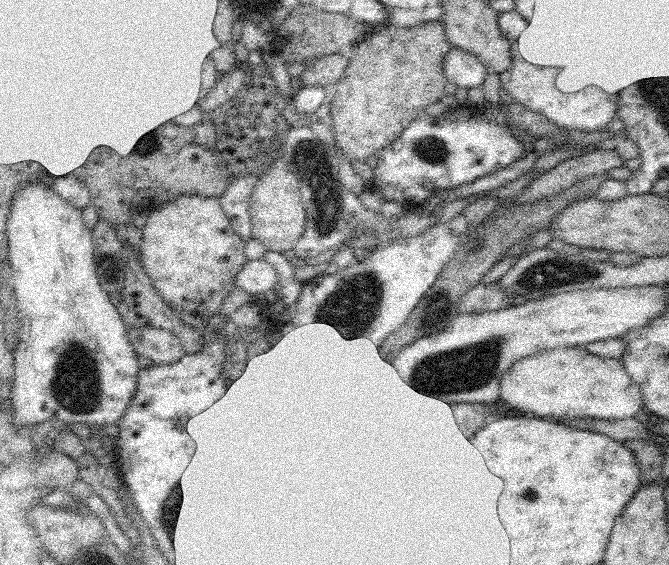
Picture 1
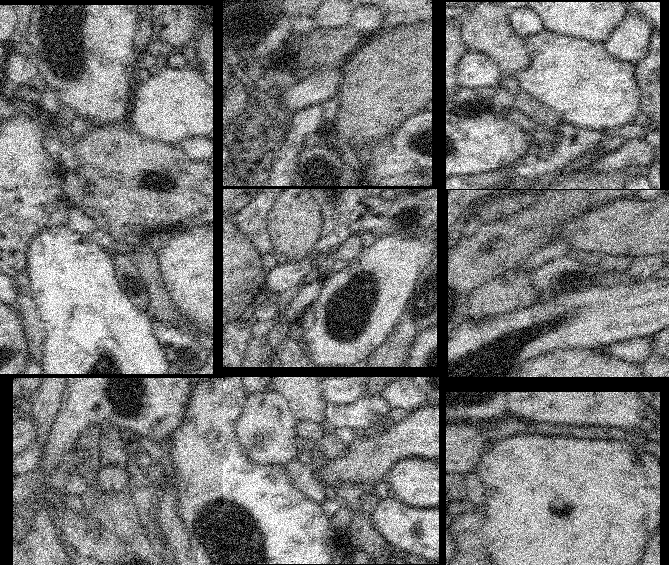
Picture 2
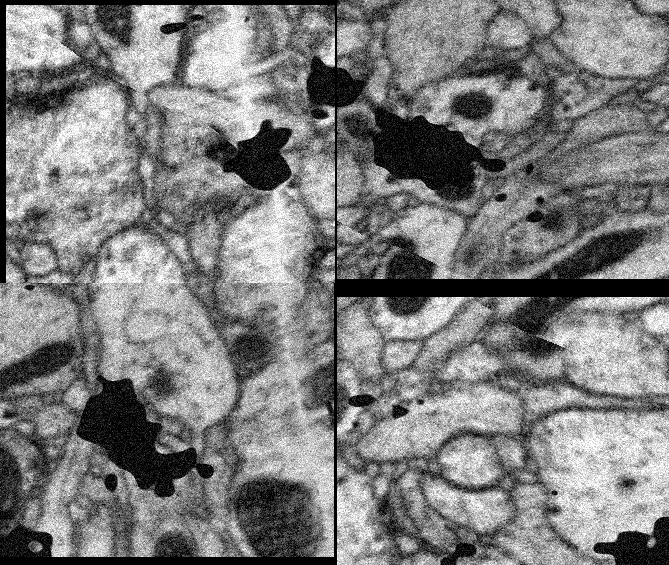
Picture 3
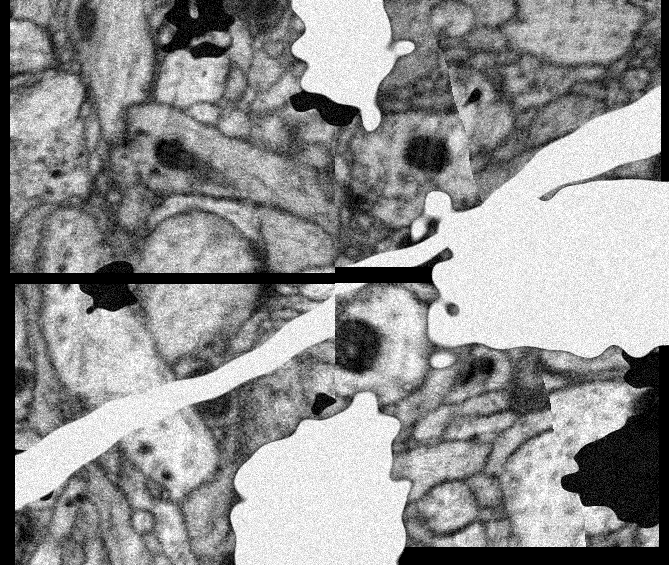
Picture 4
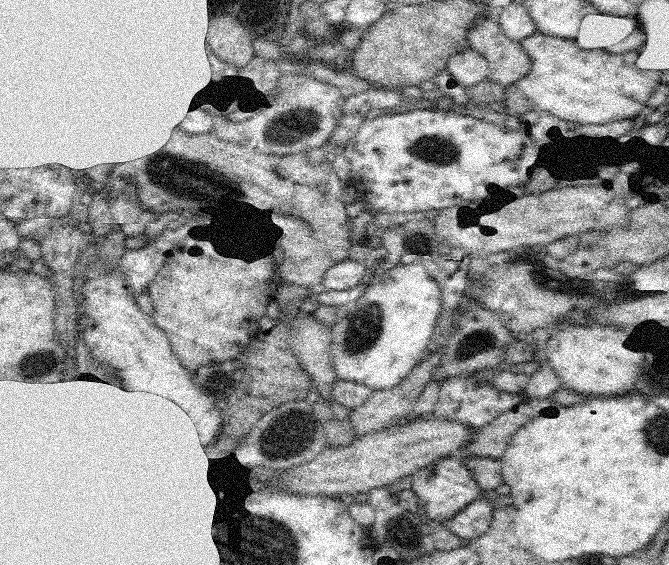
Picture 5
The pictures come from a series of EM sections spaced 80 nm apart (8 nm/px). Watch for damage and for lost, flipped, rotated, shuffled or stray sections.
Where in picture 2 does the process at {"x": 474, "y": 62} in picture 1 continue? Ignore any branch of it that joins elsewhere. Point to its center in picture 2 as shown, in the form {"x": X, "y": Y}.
{"x": 476, "y": 71}

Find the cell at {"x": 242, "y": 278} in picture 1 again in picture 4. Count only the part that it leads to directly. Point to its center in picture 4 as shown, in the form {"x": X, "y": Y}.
{"x": 328, "y": 289}

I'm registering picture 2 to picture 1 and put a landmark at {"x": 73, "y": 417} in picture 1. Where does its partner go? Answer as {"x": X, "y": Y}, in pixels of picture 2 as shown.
{"x": 118, "y": 423}

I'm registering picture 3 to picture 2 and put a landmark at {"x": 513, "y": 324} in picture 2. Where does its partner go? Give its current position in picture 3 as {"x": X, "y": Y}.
{"x": 545, "y": 265}

